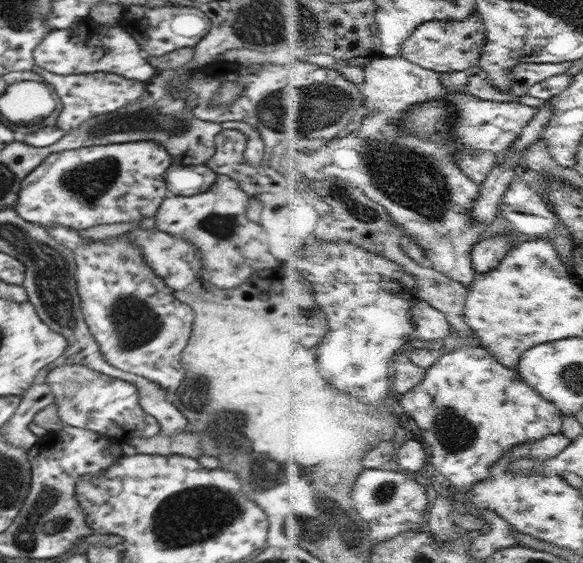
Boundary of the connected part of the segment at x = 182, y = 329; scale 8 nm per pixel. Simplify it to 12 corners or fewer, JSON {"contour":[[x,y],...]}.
{"contour":[[129,232],[74,251],[105,362],[171,397],[193,310]]}

